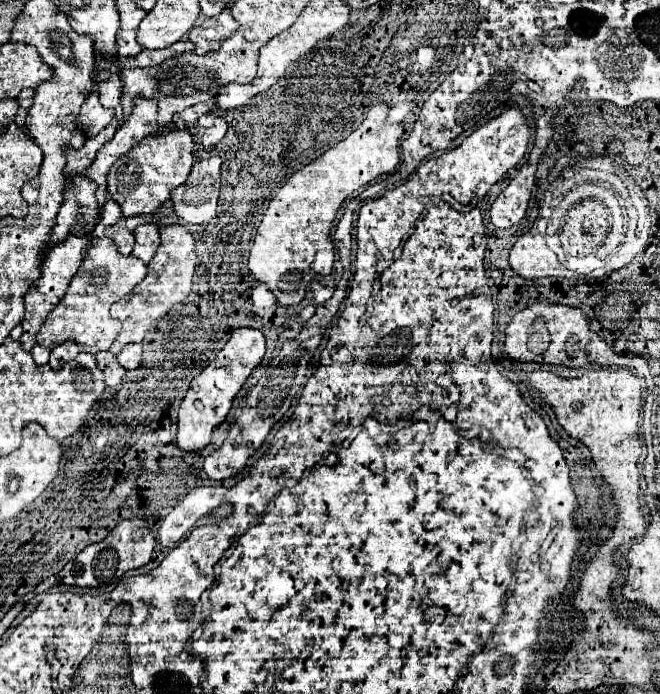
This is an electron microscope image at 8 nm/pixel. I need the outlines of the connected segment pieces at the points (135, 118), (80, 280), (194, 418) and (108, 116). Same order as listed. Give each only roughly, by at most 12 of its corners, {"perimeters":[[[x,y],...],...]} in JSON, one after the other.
{"perimeters":[[[137,99],[115,137],[87,169],[105,205],[109,167],[149,133],[157,103]],[[93,237],[65,297],[47,315],[37,343],[73,339],[109,349],[121,323],[115,301],[147,267]],[[237,329],[181,401],[177,445],[201,451],[221,425],[265,337]],[[97,93],[81,105],[75,125],[95,137],[111,121],[113,111]]]}

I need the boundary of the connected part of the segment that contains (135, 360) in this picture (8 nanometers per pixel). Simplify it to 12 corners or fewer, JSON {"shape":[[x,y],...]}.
{"shape":[[129,343],[117,355],[125,369],[141,365],[141,345]]}

